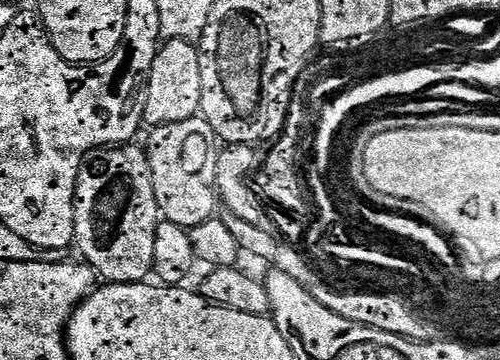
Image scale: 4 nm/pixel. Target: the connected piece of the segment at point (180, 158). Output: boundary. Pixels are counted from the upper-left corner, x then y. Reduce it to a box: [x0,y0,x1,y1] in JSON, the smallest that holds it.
[148,117,220,229]

